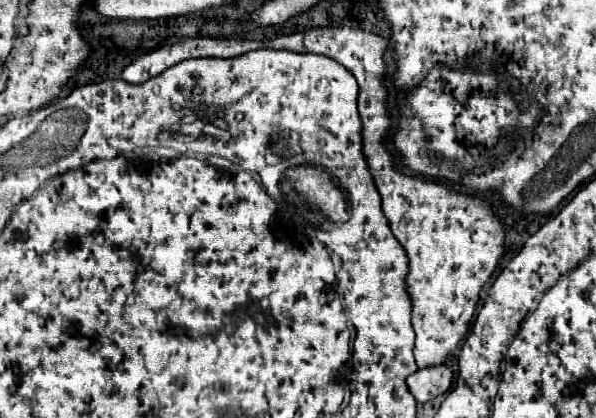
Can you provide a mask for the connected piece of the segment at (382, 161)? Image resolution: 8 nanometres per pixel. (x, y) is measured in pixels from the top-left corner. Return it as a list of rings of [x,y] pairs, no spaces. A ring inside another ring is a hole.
[[[339,27],[339,29],[309,29],[307,33],[293,33],[275,37],[271,41],[247,41],[247,39],[185,39],[181,43],[155,49],[133,61],[123,71],[127,83],[145,83],[151,77],[163,73],[165,69],[177,65],[185,59],[195,57],[239,57],[255,49],[289,49],[289,51],[309,51],[335,59],[345,69],[353,73],[359,83],[359,117],[363,123],[363,153],[373,175],[373,183],[383,201],[383,213],[389,219],[395,239],[403,245],[409,257],[407,289],[413,297],[413,329],[417,333],[415,341],[415,361],[417,367],[429,367],[443,363],[445,357],[457,347],[457,343],[467,335],[469,321],[473,317],[475,305],[479,301],[481,287],[489,281],[493,273],[495,259],[503,255],[503,225],[491,211],[484,196],[456,191],[447,184],[423,181],[419,177],[407,177],[393,165],[393,155],[385,149],[383,137],[389,129],[389,113],[385,107],[387,91],[381,83],[385,73],[383,51],[387,41],[375,33],[361,29]]]

